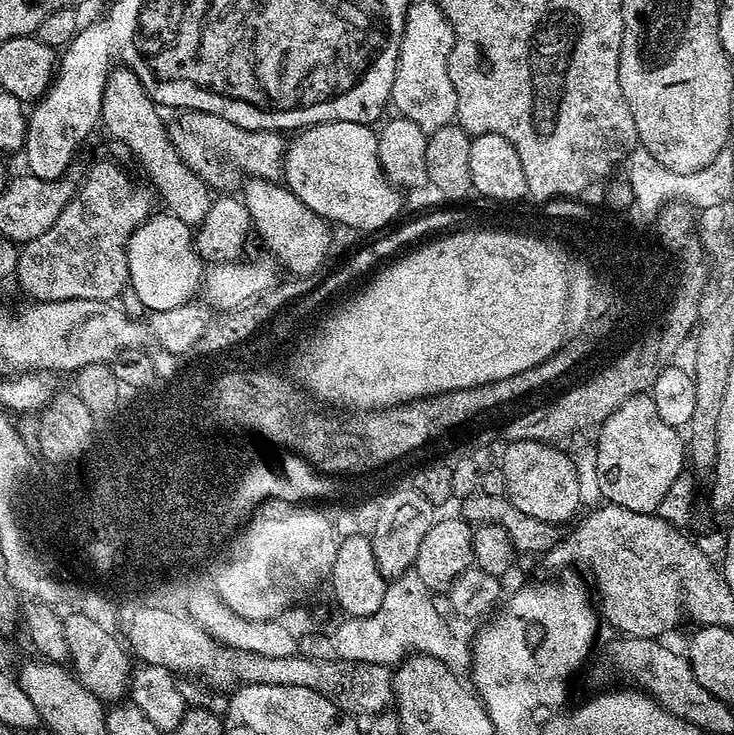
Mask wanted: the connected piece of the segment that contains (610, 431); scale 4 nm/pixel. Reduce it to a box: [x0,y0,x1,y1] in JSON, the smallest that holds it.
[595,394,686,513]

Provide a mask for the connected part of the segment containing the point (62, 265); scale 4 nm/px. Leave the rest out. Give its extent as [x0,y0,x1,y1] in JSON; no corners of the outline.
[14,160,154,304]

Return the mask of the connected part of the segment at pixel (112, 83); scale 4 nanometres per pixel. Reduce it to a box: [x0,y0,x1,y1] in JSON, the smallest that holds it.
[101,66,214,228]

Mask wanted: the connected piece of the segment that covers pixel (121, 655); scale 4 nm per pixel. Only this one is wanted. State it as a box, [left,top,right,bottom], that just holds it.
[63,614,134,702]

